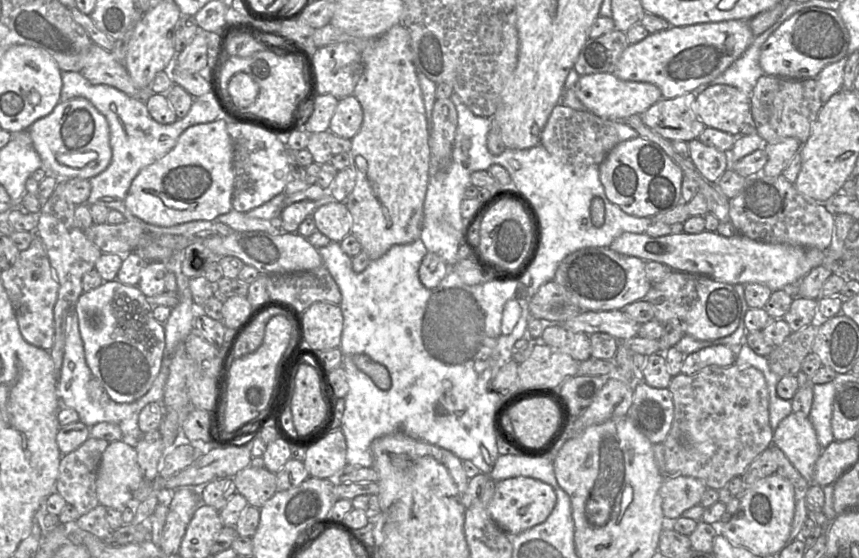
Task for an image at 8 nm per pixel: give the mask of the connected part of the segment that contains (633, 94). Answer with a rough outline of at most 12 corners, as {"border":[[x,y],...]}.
{"border":[[611,73],[580,76],[588,112],[608,120],[640,115],[658,86]]}

